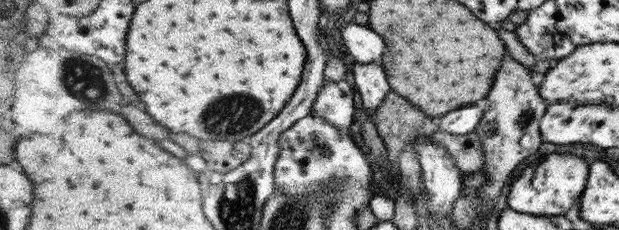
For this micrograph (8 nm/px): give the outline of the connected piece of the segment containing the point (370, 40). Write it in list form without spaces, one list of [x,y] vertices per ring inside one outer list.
[[[352,18],[343,21],[340,26],[343,45],[353,56],[352,61],[361,65],[381,61],[381,55],[385,53],[381,35],[371,31],[368,25],[357,24]]]

